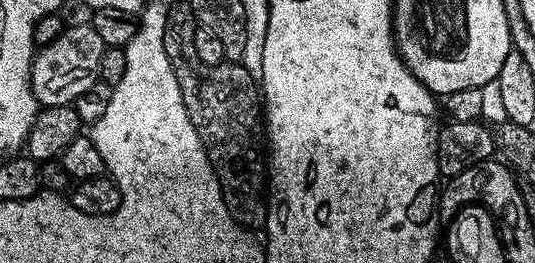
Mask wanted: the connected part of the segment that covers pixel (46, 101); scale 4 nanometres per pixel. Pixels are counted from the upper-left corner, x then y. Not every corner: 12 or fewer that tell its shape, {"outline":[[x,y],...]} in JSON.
{"outline":[[92,25],[65,27],[33,56],[41,107],[67,107],[98,82]]}

